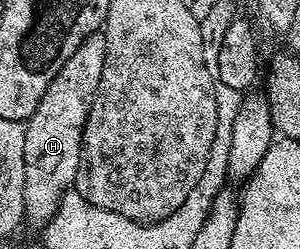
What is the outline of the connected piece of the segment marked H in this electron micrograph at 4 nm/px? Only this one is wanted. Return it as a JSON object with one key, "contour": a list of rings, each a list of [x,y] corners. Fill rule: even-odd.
{"contour":[[[103,34],[87,35],[74,49],[74,54],[66,60],[66,65],[58,69],[54,81],[46,85],[46,93],[42,101],[38,101],[38,109],[24,123],[26,133],[26,149],[24,150],[24,219],[32,222],[36,229],[43,228],[50,222],[62,197],[73,190],[80,160],[80,142],[84,136],[86,117],[90,113],[90,105],[94,101],[94,93],[98,93],[98,81],[102,81],[102,65],[106,65],[106,41]]]}

